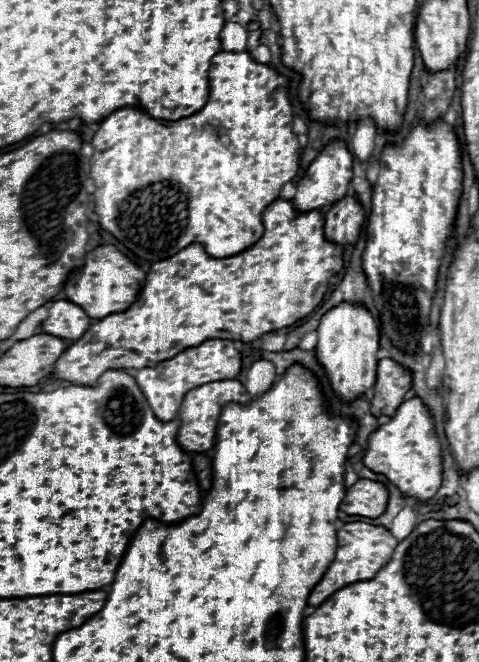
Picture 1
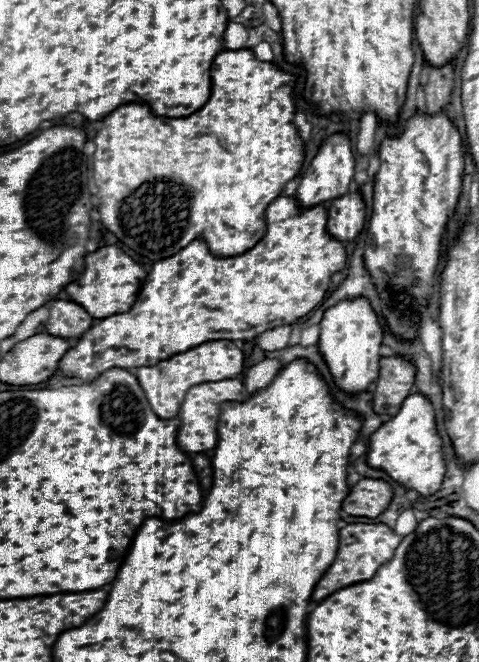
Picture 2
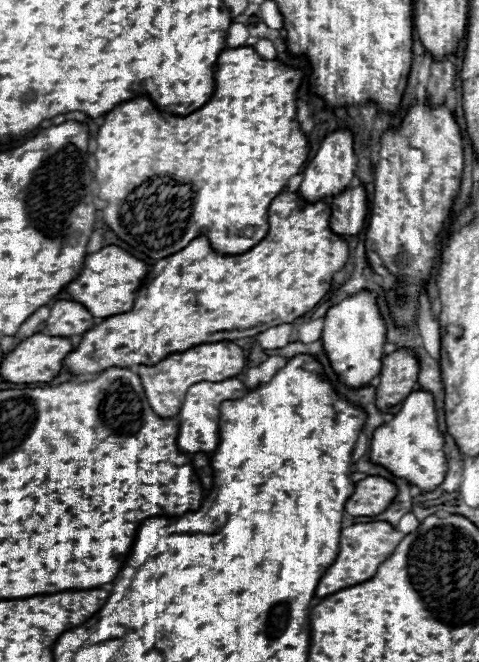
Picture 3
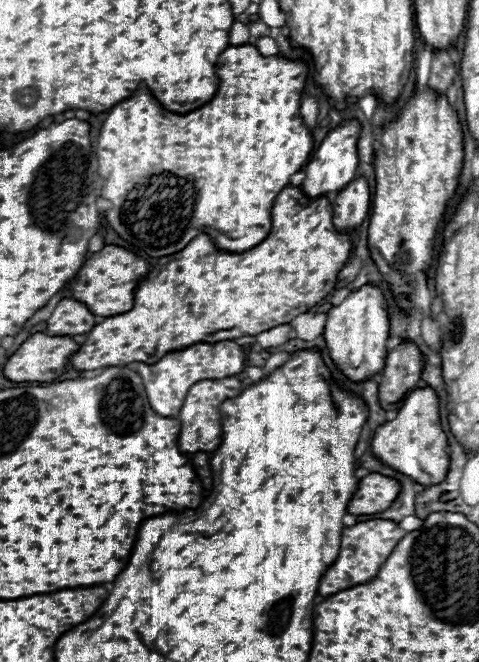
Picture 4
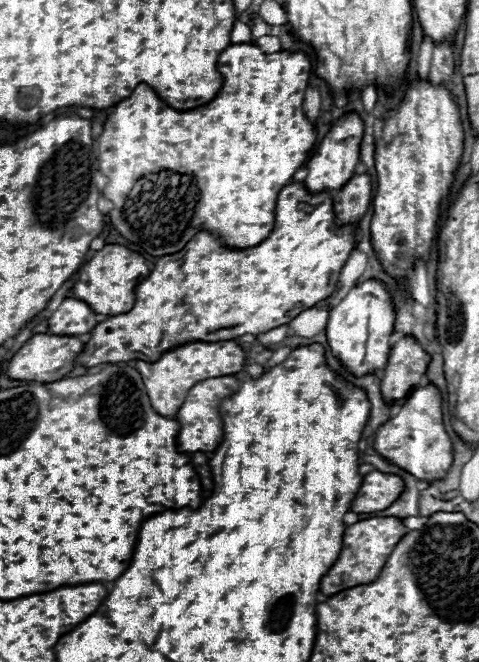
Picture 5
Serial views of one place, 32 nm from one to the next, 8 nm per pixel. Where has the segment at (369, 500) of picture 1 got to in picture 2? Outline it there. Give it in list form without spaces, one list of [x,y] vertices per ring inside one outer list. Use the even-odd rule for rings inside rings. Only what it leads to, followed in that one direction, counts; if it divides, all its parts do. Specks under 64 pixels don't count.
[[[364,478],[352,486],[348,498],[342,504],[342,510],[350,516],[368,516],[376,518],[382,514],[394,496],[394,488],[380,478]]]

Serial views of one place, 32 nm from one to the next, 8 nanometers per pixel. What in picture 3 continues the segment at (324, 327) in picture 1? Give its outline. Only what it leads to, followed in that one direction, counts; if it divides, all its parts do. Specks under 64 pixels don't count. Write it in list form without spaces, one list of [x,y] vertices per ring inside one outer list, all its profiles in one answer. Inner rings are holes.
[[[362,290],[332,306],[324,318],[322,342],[340,382],[358,388],[374,380],[382,370],[382,348],[386,344],[386,320],[378,308],[378,294]]]

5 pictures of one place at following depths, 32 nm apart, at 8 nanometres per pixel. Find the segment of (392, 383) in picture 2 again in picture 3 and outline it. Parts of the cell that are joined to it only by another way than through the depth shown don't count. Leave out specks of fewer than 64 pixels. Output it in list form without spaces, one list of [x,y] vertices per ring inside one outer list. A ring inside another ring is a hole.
[[[398,348],[384,356],[380,384],[376,388],[376,406],[382,412],[390,412],[390,406],[400,404],[416,386],[420,362],[414,350]]]

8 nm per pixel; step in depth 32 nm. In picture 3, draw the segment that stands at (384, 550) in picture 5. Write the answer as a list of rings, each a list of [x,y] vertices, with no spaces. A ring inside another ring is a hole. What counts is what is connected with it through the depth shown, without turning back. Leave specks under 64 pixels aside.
[[[376,520],[376,522],[362,522],[362,524],[352,524],[342,528],[340,534],[340,552],[338,558],[334,560],[334,564],[326,570],[326,574],[320,578],[318,588],[316,588],[316,596],[318,598],[326,598],[338,590],[362,584],[366,580],[372,580],[378,566],[382,562],[386,562],[394,548],[398,546],[398,542],[404,538],[404,534],[400,530],[396,530],[392,524]]]

